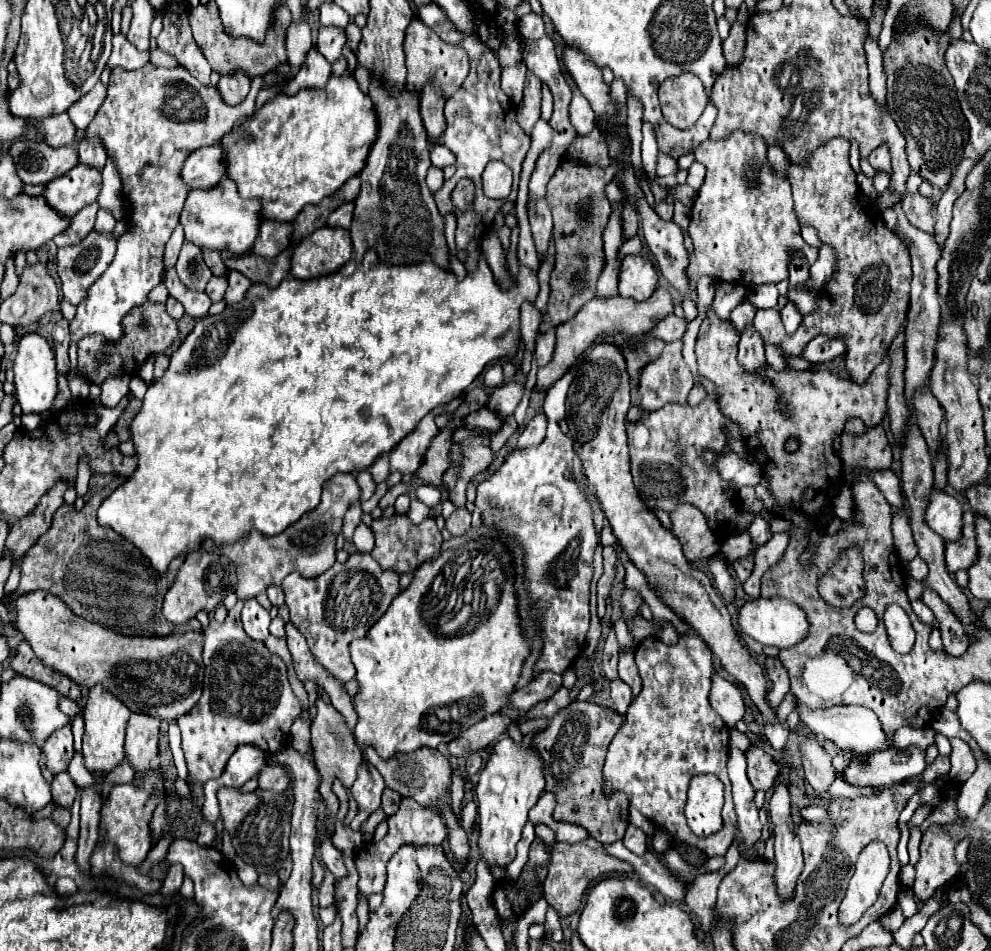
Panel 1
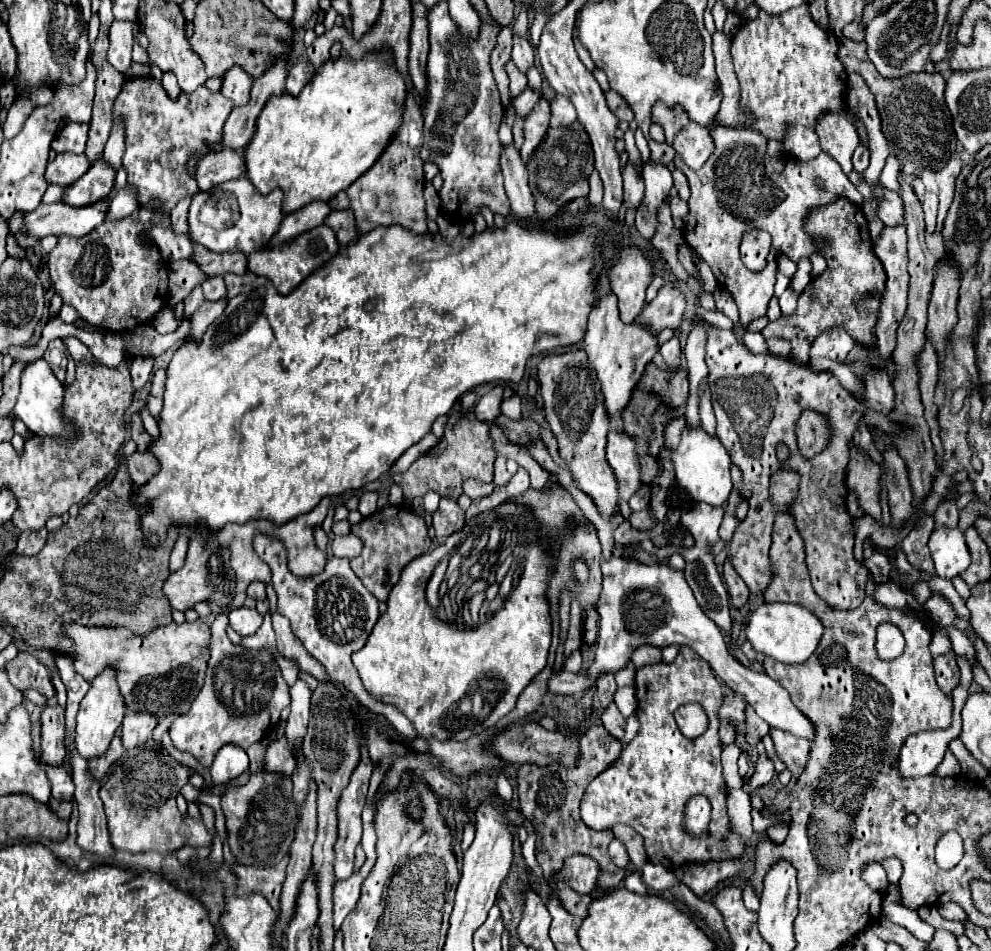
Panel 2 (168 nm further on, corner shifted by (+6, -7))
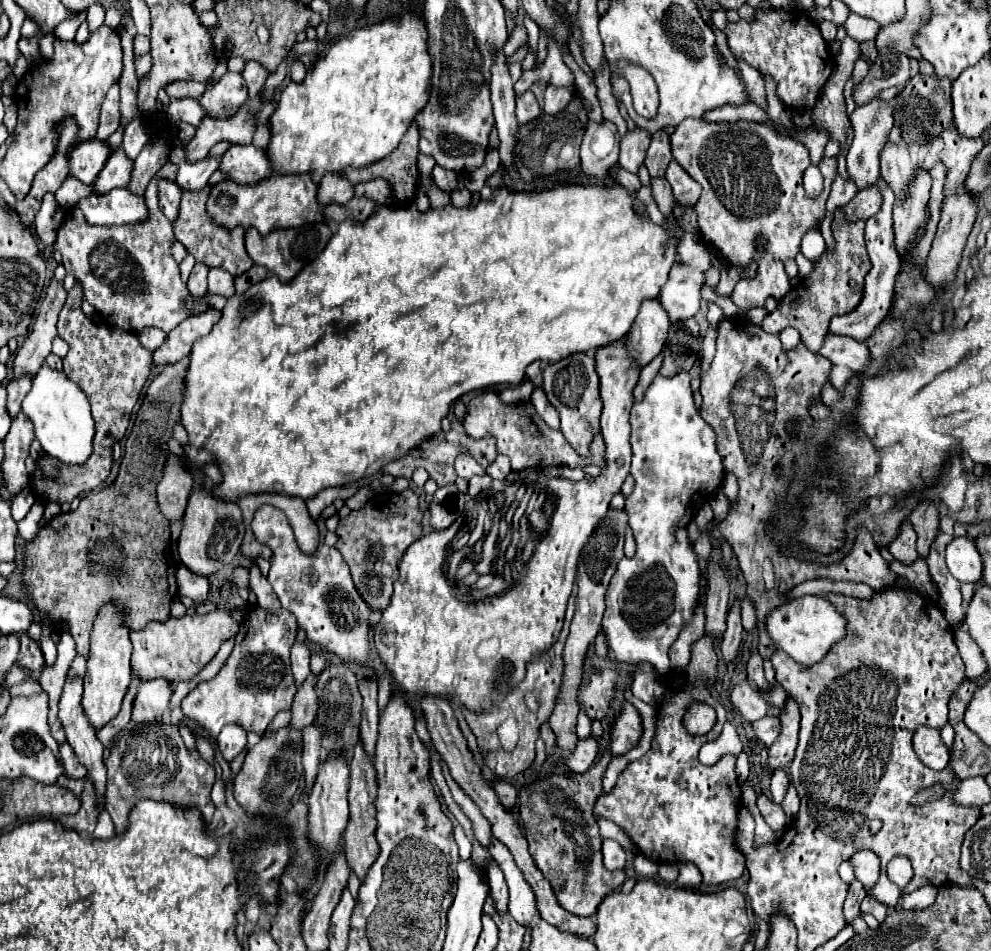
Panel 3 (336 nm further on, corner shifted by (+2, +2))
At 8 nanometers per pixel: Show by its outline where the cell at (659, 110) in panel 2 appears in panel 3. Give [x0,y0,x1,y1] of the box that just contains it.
[672,120,836,316]

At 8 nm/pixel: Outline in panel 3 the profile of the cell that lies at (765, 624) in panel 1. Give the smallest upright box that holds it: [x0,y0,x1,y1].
[766,596,846,666]

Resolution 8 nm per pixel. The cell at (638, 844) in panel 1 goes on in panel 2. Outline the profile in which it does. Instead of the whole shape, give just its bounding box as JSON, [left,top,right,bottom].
[608,839,630,867]

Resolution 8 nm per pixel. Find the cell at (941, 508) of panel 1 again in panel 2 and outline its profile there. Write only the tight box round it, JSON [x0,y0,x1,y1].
[928,527,970,579]

